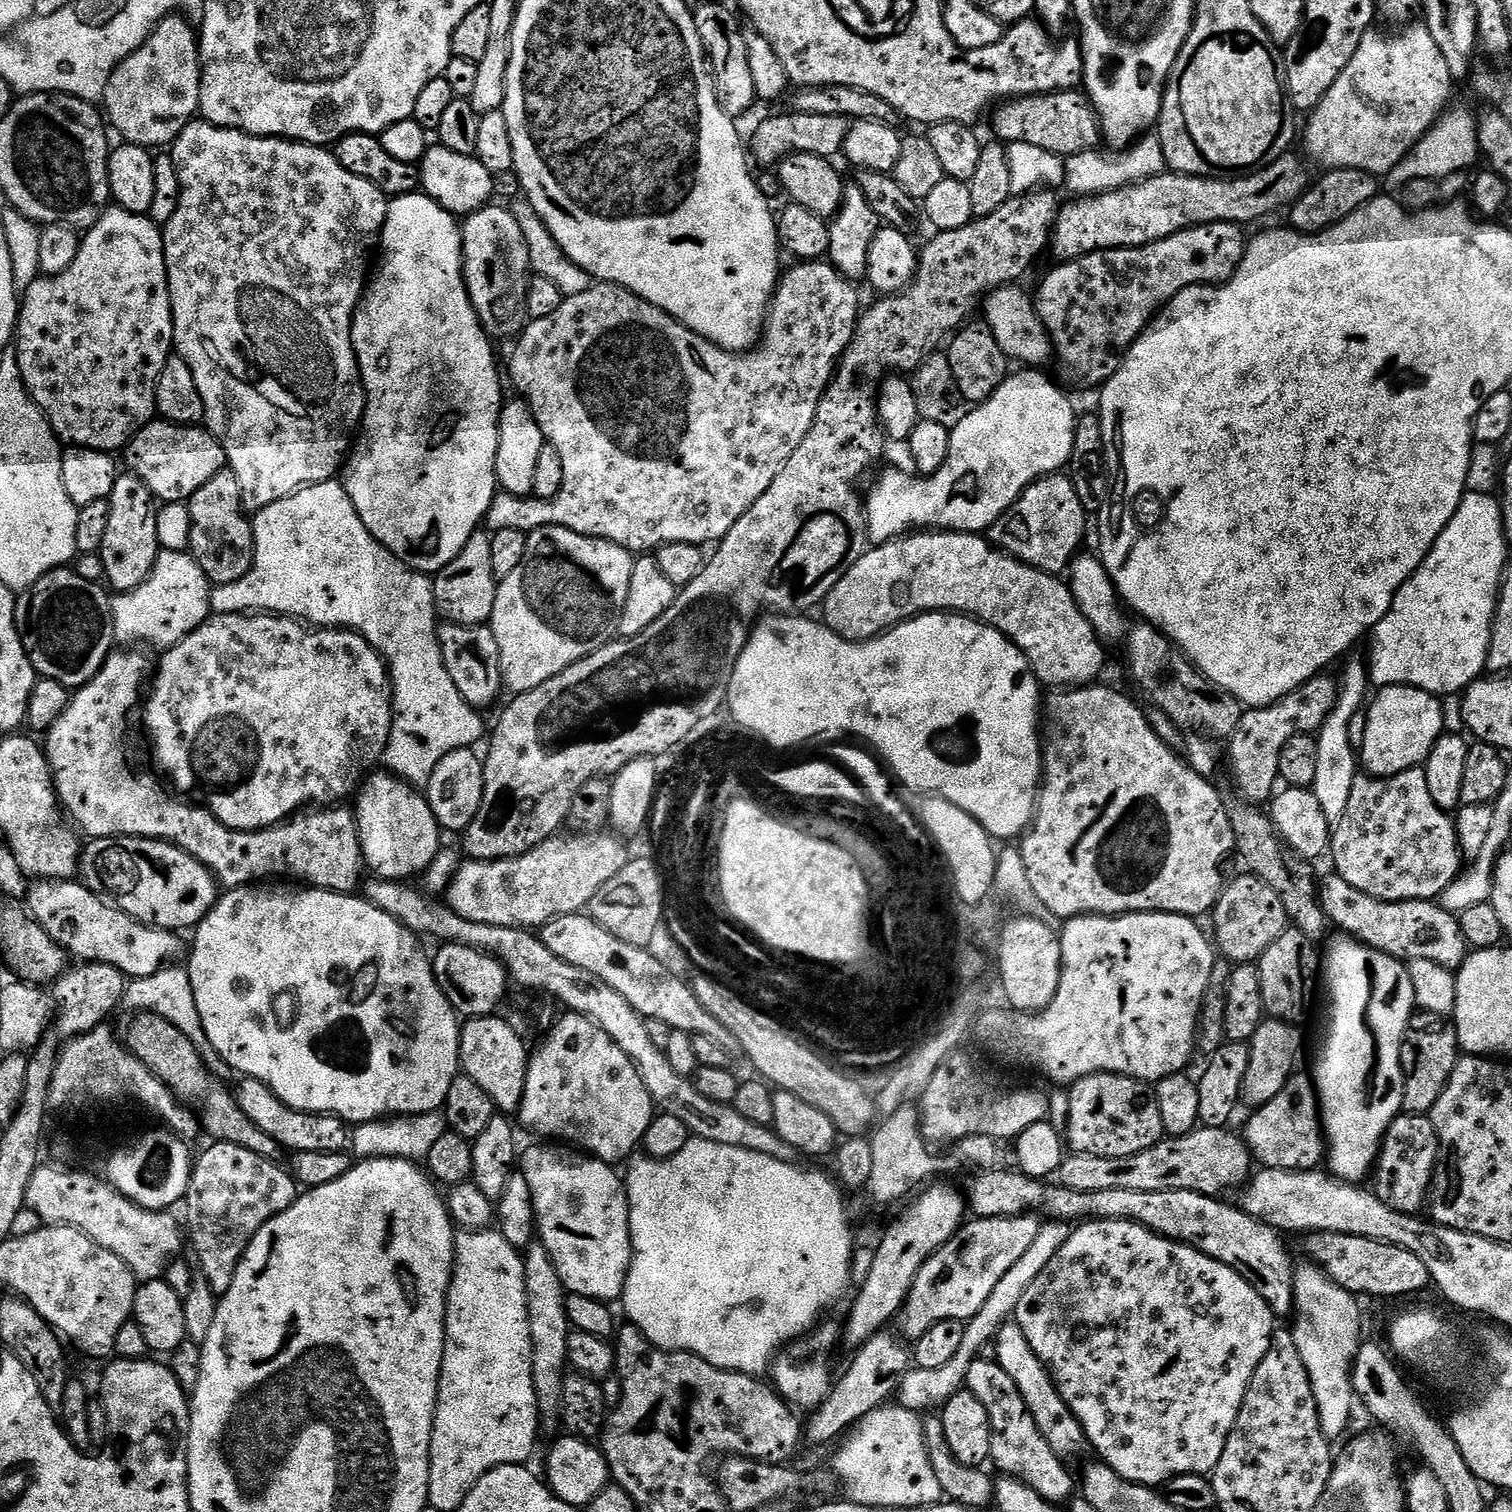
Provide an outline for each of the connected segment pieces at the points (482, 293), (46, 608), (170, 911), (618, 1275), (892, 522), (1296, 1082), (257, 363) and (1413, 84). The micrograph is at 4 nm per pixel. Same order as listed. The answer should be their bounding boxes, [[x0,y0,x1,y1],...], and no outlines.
[[460,206,532,341],[16,566,116,690],[82,836,216,930],[522,1146,632,1302],[866,370,1078,545],[1242,1071,1326,1172],[162,118,390,514],[1302,22,1454,178]]

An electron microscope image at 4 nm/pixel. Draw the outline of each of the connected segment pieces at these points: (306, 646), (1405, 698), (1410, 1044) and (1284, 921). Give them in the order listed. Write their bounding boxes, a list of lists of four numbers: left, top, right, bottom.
[[142,614,392,832],[1358,684,1446,776],[1403,1011,1462,1114],[1210,875,1290,966]]

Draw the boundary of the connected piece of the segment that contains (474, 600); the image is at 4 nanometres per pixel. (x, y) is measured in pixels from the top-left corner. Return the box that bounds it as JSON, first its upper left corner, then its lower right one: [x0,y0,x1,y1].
[432,530,498,625]

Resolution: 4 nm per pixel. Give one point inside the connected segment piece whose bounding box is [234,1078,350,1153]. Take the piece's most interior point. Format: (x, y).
(295, 1131)

